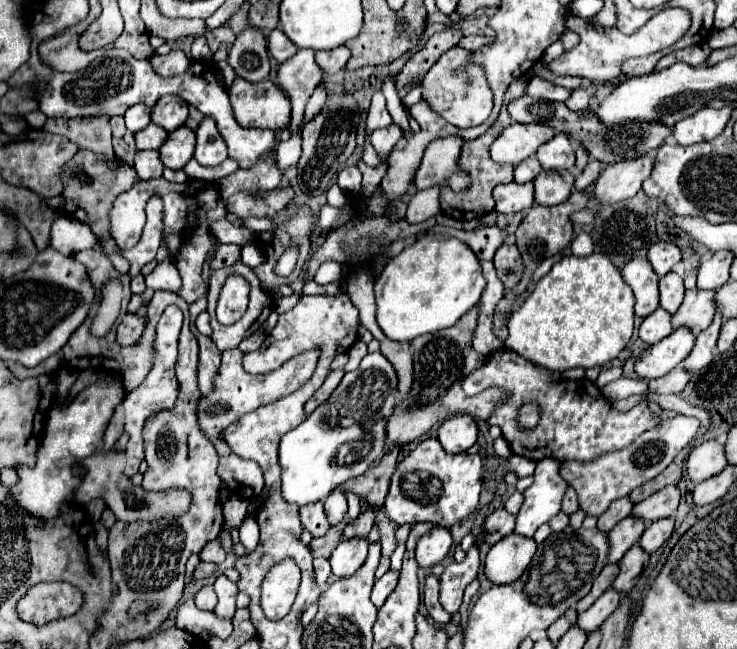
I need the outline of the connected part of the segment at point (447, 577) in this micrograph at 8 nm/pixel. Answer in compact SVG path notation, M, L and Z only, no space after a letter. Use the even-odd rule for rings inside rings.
M473 546L463 562L449 564L441 574L439 602L449 614L455 614L459 610L463 602L463 590L477 576L477 570L479 570L479 550Z

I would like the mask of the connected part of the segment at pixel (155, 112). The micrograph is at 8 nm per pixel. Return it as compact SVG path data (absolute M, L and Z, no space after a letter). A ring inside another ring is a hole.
M167 94L151 108L151 122L165 128L167 132L173 132L185 124L187 114L187 102L183 102L179 96Z

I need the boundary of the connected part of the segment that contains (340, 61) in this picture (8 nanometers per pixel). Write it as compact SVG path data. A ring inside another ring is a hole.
M337 46L335 50L319 50L315 54L315 60L317 64L323 68L325 74L337 74L339 70L345 68L347 60L349 60L349 48L347 46Z

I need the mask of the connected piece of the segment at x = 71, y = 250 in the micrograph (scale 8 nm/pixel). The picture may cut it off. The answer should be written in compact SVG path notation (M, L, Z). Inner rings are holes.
M59 216L51 226L51 246L65 256L73 256L79 250L95 248L99 244L97 236L87 224L75 222L75 218Z

